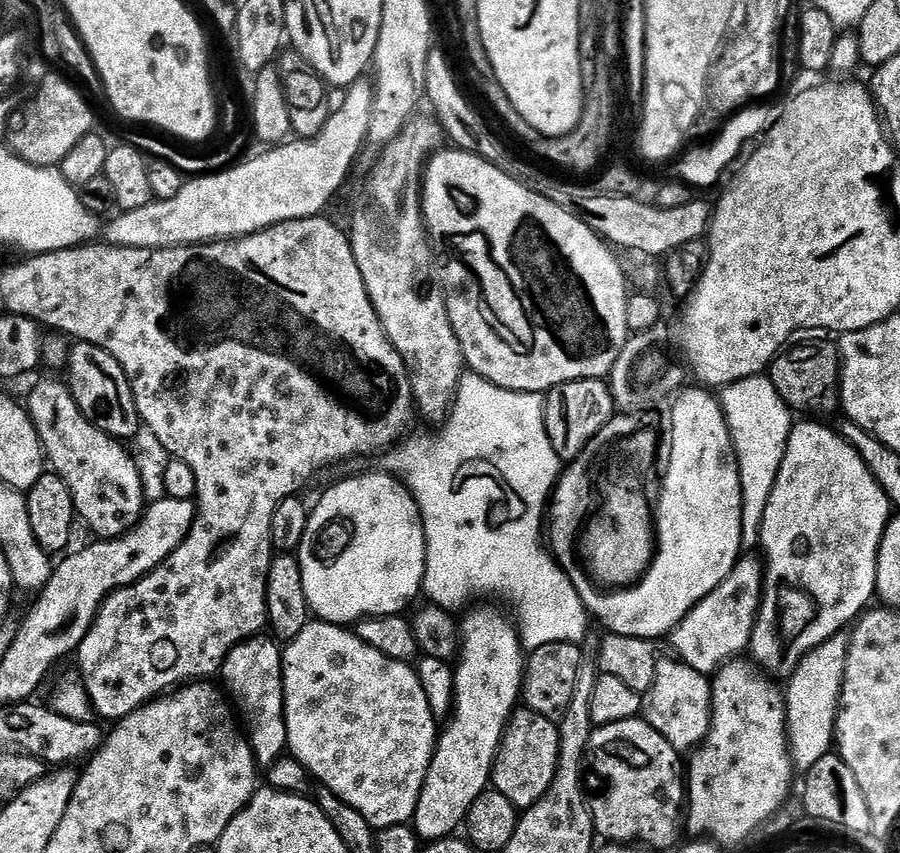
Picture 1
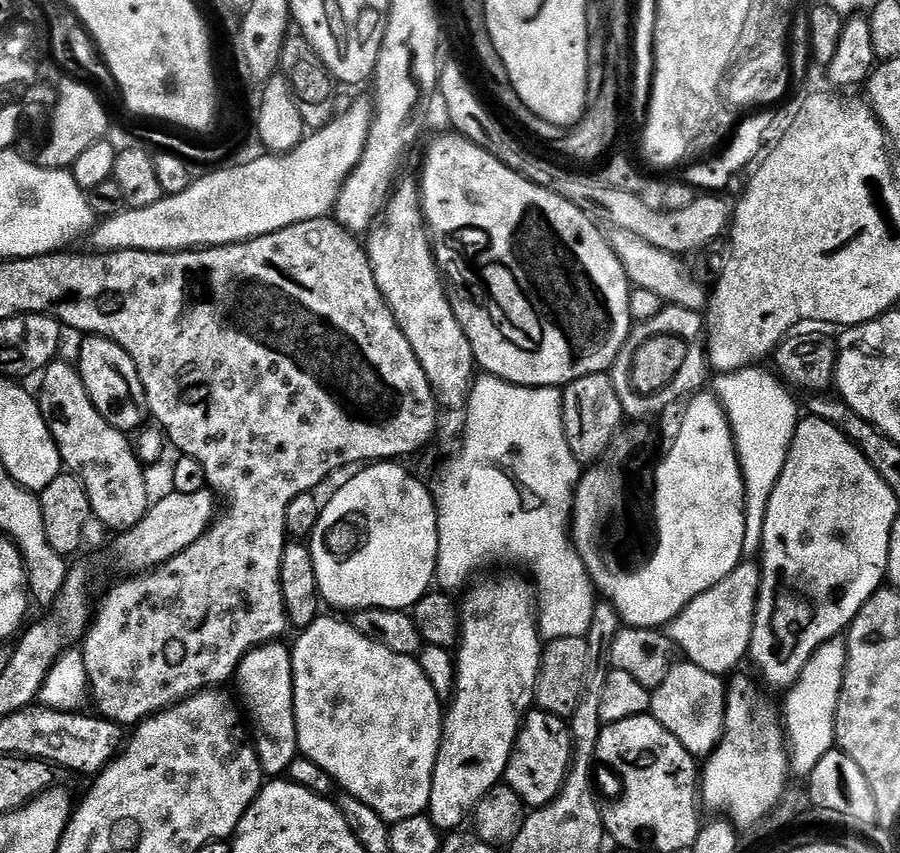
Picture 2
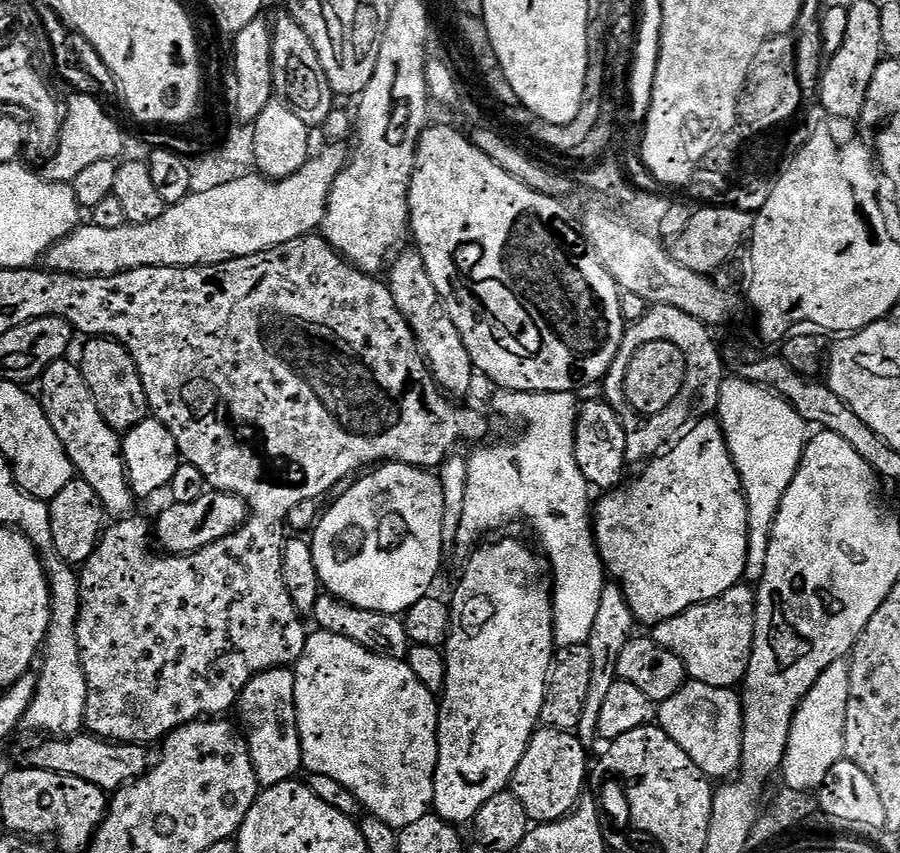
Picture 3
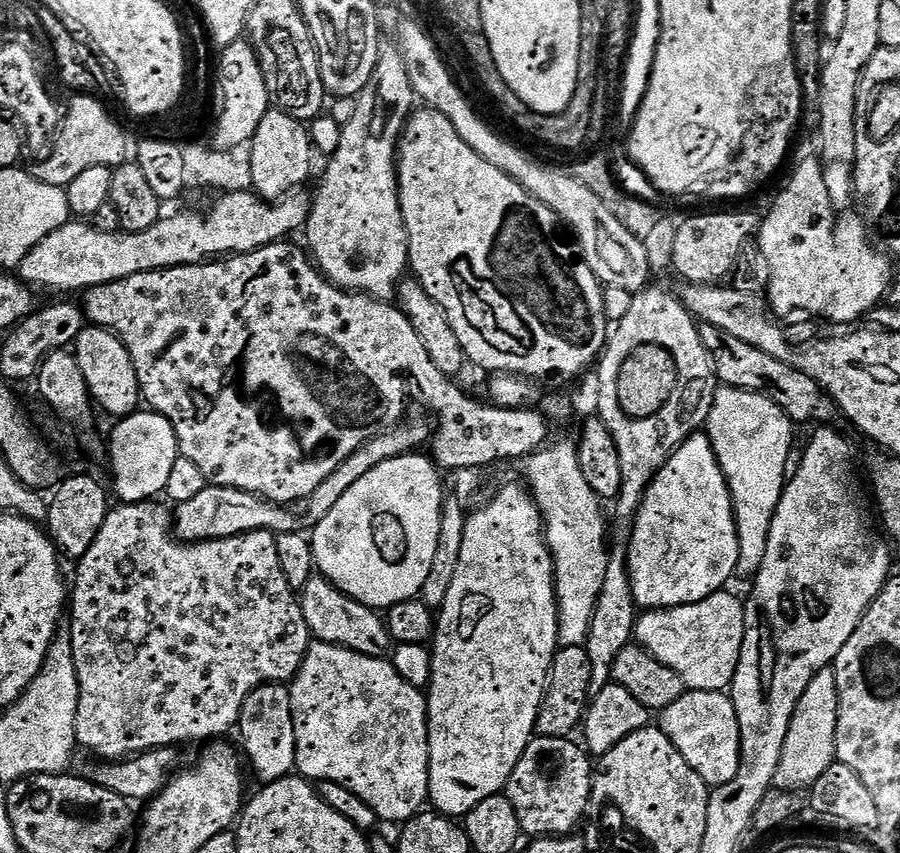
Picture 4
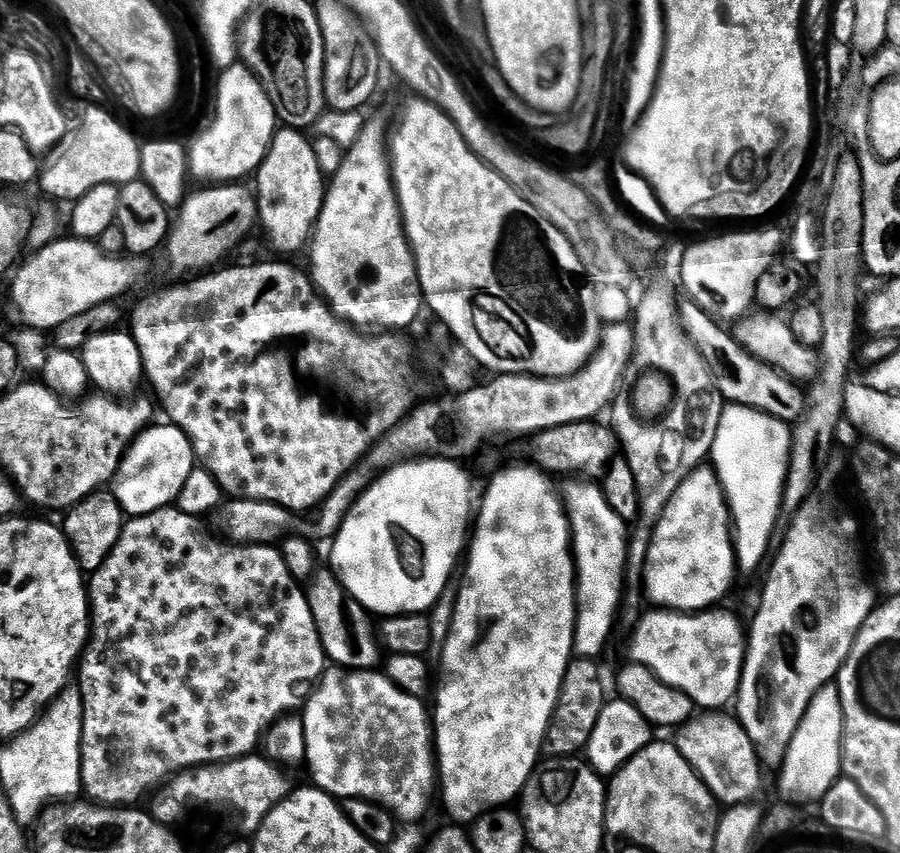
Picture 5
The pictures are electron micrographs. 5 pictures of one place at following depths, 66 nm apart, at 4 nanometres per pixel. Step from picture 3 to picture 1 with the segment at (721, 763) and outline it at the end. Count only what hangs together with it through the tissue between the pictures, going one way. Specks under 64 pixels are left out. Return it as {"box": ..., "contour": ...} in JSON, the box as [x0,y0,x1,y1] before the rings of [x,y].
{"box":[646,659,712,750],"contour":[[[661,659],[656,681],[646,693],[646,720],[678,750],[695,749],[712,727],[712,686],[705,673],[671,659]]]}

